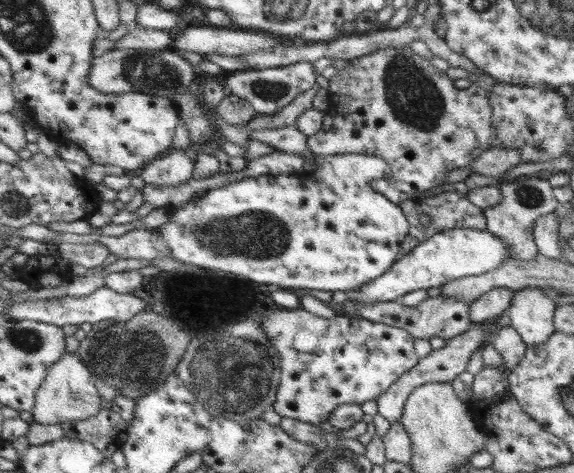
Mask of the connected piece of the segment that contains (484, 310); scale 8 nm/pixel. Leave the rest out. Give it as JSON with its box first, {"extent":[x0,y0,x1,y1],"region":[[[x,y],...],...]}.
{"extent":[469,288,514,323],"region":[[[494,288],[472,302],[469,311],[470,323],[482,322],[492,316],[505,313],[514,297],[510,288]]]}

